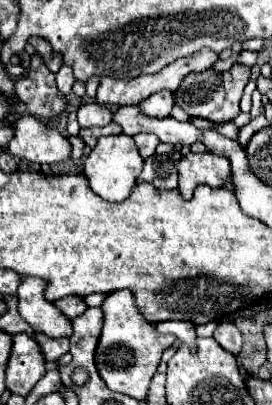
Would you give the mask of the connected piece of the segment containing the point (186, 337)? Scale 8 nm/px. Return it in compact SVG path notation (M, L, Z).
M168 320L162 321L160 325L156 325L156 329L160 333L172 333L172 335L176 335L184 345L188 345L192 351L196 351L196 333L194 333L194 325L192 323L188 323L188 321Z

